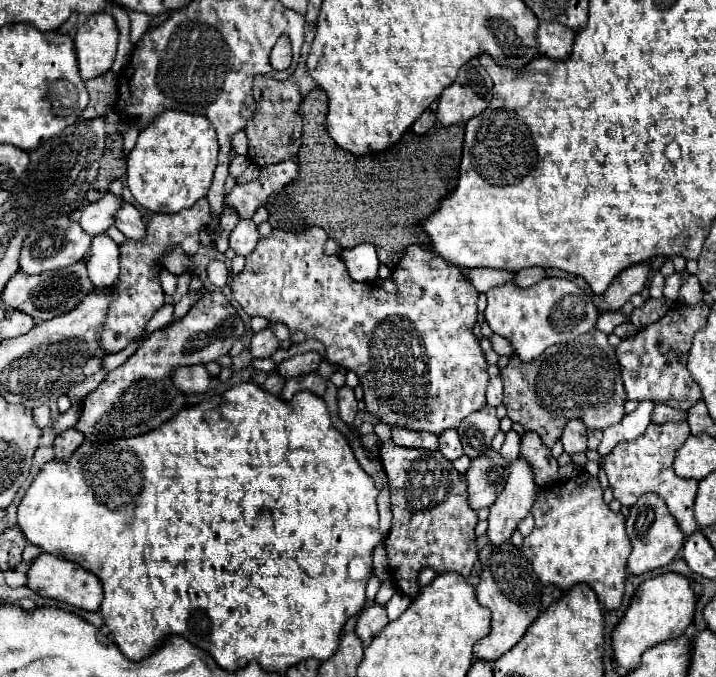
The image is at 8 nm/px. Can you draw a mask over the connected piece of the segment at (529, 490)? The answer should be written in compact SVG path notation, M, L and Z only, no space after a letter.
M521 457L511 463L511 473L503 493L491 505L487 537L493 545L501 545L511 539L517 523L531 511L537 497L537 485L533 481L533 471Z

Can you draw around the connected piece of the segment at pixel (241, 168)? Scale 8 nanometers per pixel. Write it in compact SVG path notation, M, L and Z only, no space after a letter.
M237 155L230 163L229 174L237 179L244 173L250 164L251 160L247 155Z

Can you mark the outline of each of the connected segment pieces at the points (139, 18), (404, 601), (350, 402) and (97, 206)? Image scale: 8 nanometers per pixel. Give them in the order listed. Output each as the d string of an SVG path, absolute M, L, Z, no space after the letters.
M129 11L129 19L131 19L131 43L135 45L141 39L141 35L147 31L151 17L145 17L143 13Z
M395 593L393 597L391 597L391 601L385 605L387 607L387 613L389 613L389 621L393 621L393 619L397 619L407 607L409 607L409 597L405 597L403 593Z
M341 387L337 391L337 403L339 403L339 417L347 423L347 425L353 425L353 419L357 415L357 399L353 395L353 389L349 387Z
M105 193L97 203L87 203L83 207L79 225L89 237L97 237L105 233L113 225L113 213L117 205L121 203L121 197L115 197L111 193Z

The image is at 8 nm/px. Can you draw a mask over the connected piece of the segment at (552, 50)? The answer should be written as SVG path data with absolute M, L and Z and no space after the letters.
M541 23L539 25L539 51L541 55L555 59L555 61L565 61L571 51L573 51L573 41L575 41L575 31L565 27L565 25L557 25L557 23Z

